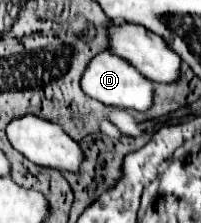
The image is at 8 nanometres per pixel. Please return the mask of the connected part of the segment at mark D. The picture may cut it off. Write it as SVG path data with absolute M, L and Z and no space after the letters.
M109 51L97 53L85 67L81 75L81 87L83 93L89 97L101 101L103 105L111 107L121 107L121 109L137 109L137 111L147 111L153 103L153 83L139 75L135 67L131 67L127 61L119 59L117 55L111 55Z

